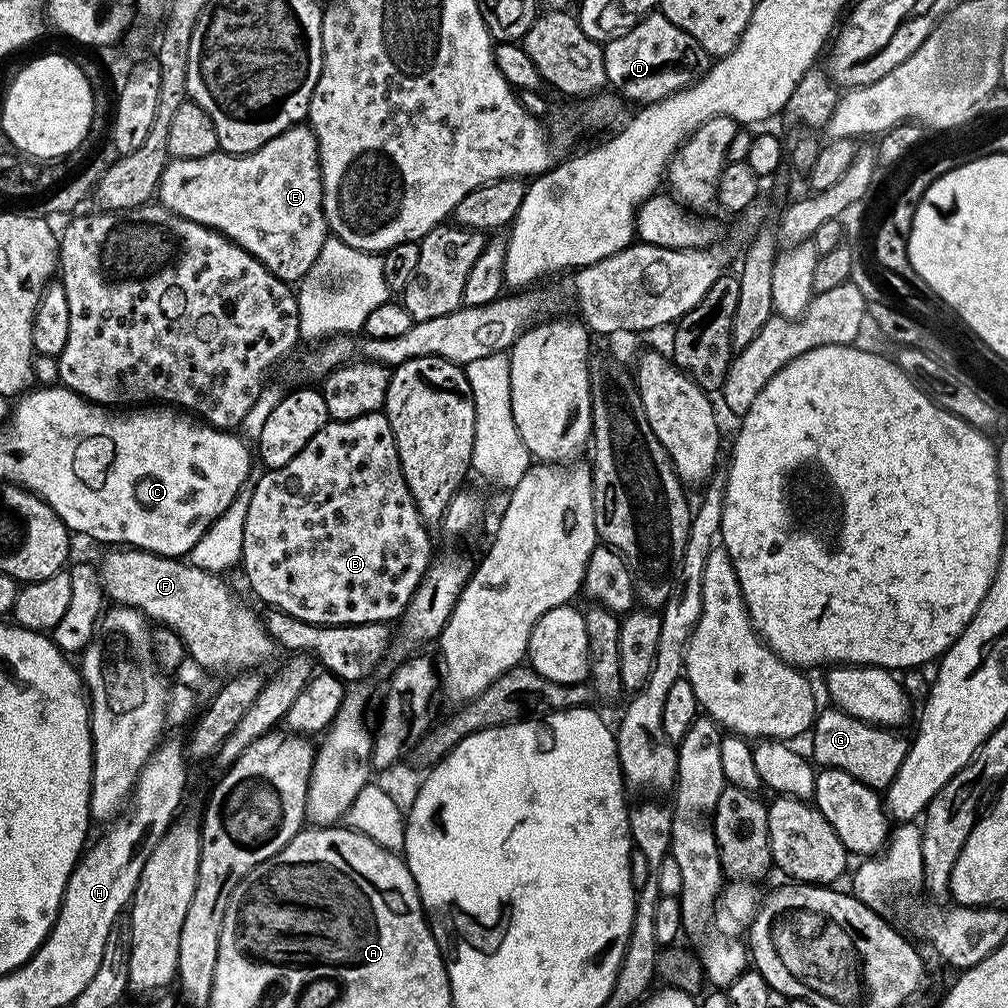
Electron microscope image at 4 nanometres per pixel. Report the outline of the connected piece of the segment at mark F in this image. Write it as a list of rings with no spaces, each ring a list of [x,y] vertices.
[[[121,547],[108,550],[98,563],[98,575],[107,597],[117,605],[139,608],[149,621],[161,620],[161,625],[169,626],[183,641],[187,655],[200,668],[208,672],[228,672],[227,674],[247,673],[259,669],[263,660],[272,656],[274,641],[264,627],[264,621],[255,616],[238,597],[232,588],[212,570],[195,562],[156,556],[154,553],[140,551],[138,548]]]

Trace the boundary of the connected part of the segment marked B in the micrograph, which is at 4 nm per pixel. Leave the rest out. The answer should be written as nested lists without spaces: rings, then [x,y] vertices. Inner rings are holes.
[[[383,411],[371,412],[362,418],[353,420],[332,420],[286,466],[269,468],[265,476],[253,486],[248,496],[248,509],[244,515],[244,527],[238,533],[238,549],[244,555],[244,576],[252,587],[252,592],[269,609],[285,612],[302,622],[335,626],[338,624],[382,624],[399,621],[408,603],[418,590],[418,586],[428,573],[434,553],[432,540],[428,537],[429,525],[418,514],[418,506],[410,496],[410,486],[406,486],[406,478],[402,478],[402,462],[398,462],[398,446],[394,442],[394,430],[390,430],[390,422]]]

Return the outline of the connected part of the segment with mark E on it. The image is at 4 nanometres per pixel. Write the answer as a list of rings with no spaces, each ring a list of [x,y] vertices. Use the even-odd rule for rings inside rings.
[[[304,122],[295,124],[293,128],[287,128],[285,132],[278,134],[278,138],[270,138],[270,142],[266,142],[258,150],[254,150],[253,152],[233,154],[223,150],[217,150],[217,152],[210,154],[206,158],[169,159],[168,165],[165,166],[164,173],[160,179],[158,200],[159,203],[163,204],[165,208],[169,208],[174,214],[178,214],[190,222],[198,222],[202,226],[213,228],[216,232],[221,232],[227,240],[232,240],[238,246],[242,246],[242,250],[246,250],[251,256],[258,258],[258,262],[262,262],[262,266],[266,266],[266,270],[273,272],[278,279],[289,282],[299,282],[312,271],[312,267],[322,250],[322,246],[330,238],[328,223],[324,217],[324,195],[322,194],[322,178],[320,177],[320,151],[318,150],[318,142],[311,127]]]

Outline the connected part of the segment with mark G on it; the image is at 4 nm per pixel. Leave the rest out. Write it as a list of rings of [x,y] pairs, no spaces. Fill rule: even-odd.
[[[828,706],[825,712],[823,709],[817,715],[816,722],[810,729],[810,756],[820,768],[846,770],[846,774],[850,774],[868,788],[887,790],[908,753],[909,741],[903,740],[900,734],[899,731],[854,718],[835,706]]]

